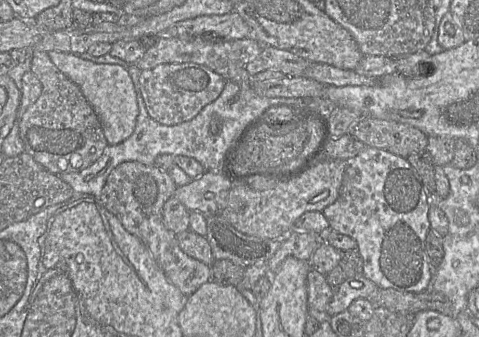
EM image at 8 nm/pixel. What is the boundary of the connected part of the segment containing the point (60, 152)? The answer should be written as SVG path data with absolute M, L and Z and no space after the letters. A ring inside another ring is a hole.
M31 49L29 54L30 71L40 81L42 92L19 122L24 152L55 175L81 171L96 162L108 145L100 121L78 86L52 63L47 52Z

